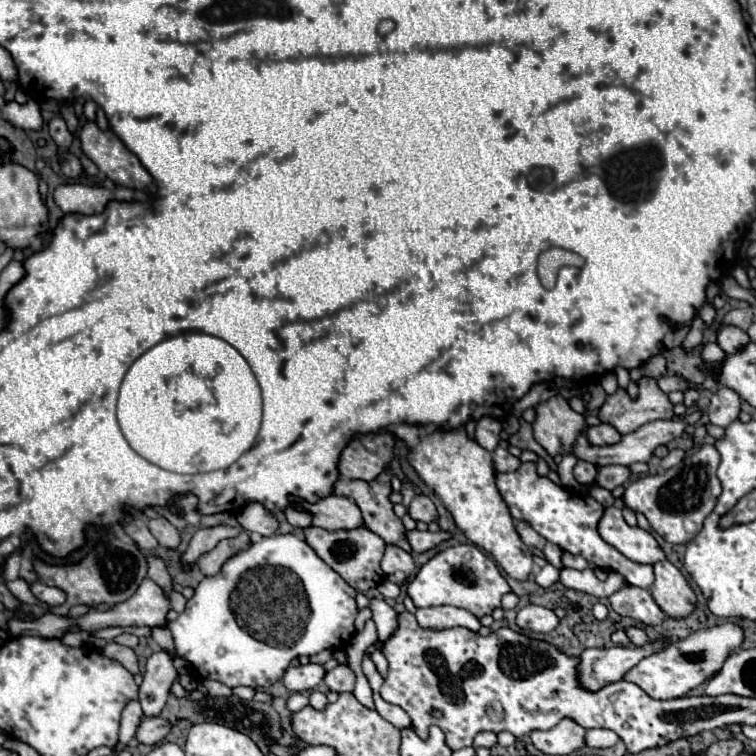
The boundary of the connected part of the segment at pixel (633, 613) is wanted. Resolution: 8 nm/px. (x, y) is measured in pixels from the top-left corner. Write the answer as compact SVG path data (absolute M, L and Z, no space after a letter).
M623 585L617 593L609 597L609 601L619 615L633 617L637 621L643 621L645 625L659 625L665 619L665 613L653 601L651 593L641 587Z

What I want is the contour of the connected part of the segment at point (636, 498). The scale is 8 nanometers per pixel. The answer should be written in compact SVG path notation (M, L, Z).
M701 445L693 455L685 457L681 465L667 469L661 475L647 475L627 485L623 503L633 511L641 511L655 533L667 543L687 543L703 527L703 519L713 511L721 495L721 483L715 475L719 467L719 453L713 445Z

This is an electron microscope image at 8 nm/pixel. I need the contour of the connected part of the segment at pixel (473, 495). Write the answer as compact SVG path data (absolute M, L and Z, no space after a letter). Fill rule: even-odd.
M465 427L443 429L421 437L407 455L411 467L419 473L427 487L431 487L451 511L459 529L483 551L487 551L497 565L513 579L527 581L533 569L533 553L517 535L513 517L495 485L493 455L471 439Z

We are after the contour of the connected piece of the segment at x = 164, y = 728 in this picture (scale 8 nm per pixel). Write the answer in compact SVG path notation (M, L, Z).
M143 715L141 717L141 723L137 727L135 739L139 743L145 743L145 745L155 745L167 733L169 733L169 723L167 721L163 721L161 717L147 717L147 715Z

